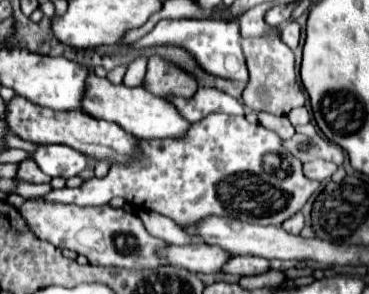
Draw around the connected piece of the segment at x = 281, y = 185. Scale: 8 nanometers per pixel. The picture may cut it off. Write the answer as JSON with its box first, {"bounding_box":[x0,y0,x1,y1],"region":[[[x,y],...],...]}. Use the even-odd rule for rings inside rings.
{"bounding_box":[42,114,320,226],"region":[[[210,114],[204,120],[192,124],[190,132],[180,140],[142,140],[144,158],[130,166],[112,166],[106,178],[86,180],[80,188],[62,188],[52,190],[42,196],[46,202],[54,204],[74,204],[74,206],[104,206],[112,198],[122,196],[128,204],[138,210],[158,212],[172,218],[178,226],[196,224],[198,220],[216,214],[216,216],[232,216],[250,224],[274,224],[280,226],[284,220],[302,210],[302,206],[310,200],[310,196],[320,188],[320,182],[310,180],[302,172],[302,162],[288,154],[282,148],[282,138],[264,128],[262,124],[250,124],[244,116],[226,116],[226,114]],[[278,154],[280,168],[264,170],[264,156]]]}

